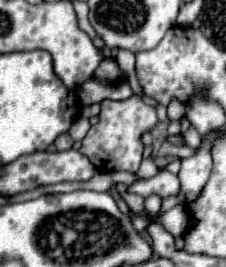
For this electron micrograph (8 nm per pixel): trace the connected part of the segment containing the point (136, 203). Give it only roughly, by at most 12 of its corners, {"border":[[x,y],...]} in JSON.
{"border":[[123,193],[129,209],[143,215],[143,197],[133,193]]}

